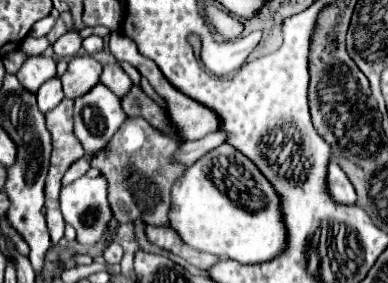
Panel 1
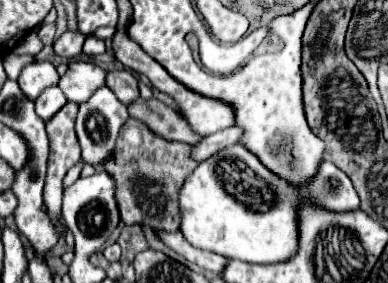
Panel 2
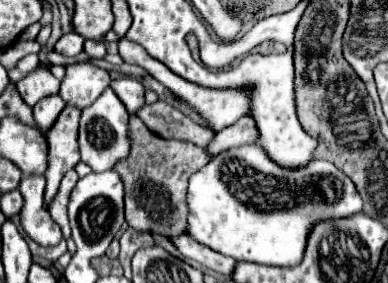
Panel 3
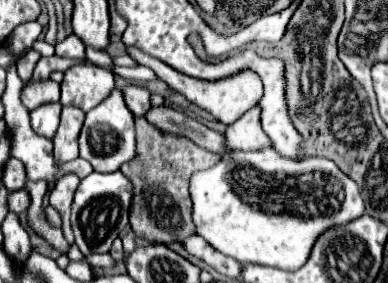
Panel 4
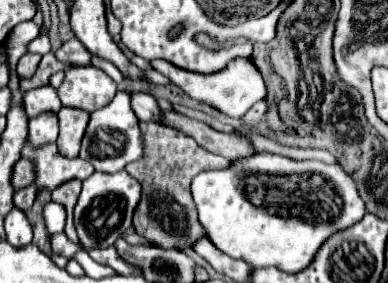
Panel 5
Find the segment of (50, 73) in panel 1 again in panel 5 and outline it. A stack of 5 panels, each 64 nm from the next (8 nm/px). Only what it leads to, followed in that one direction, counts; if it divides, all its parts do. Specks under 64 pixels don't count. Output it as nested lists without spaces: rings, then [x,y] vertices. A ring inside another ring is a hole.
[[[46,84],[46,86],[24,92],[24,108],[26,108],[28,118],[34,118],[40,112],[58,112],[62,104],[60,104],[56,88]]]

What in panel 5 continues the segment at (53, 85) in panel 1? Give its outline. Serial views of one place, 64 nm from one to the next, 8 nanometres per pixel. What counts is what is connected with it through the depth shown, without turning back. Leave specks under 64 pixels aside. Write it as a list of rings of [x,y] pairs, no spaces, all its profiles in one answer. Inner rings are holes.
[[[44,114],[44,116],[32,118],[28,128],[30,128],[30,142],[34,146],[56,142],[56,136],[58,136],[58,116],[56,114]]]

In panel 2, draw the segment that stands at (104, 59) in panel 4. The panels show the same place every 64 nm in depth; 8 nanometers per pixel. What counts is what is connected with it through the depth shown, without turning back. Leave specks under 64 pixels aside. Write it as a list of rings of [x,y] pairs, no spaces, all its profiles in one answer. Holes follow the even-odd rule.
[[[88,36],[88,38],[86,38],[86,42],[84,42],[84,52],[86,52],[88,56],[104,54],[104,40],[94,38],[94,36]]]

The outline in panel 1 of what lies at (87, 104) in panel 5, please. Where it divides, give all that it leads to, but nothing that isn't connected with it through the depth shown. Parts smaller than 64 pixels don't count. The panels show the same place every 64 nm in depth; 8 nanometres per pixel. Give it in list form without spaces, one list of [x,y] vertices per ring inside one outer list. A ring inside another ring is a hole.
[[[90,54],[74,56],[68,62],[68,70],[60,78],[64,86],[64,96],[72,100],[78,96],[84,96],[90,88],[94,88],[100,82],[100,70],[102,70],[102,64],[94,60]]]

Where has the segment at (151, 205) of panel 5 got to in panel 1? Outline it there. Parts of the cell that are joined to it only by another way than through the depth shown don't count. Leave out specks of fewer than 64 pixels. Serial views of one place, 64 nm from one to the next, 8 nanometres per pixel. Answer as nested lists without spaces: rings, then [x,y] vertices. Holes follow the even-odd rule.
[[[126,118],[116,136],[108,142],[108,148],[92,156],[90,166],[100,170],[108,180],[108,202],[118,222],[140,220],[144,224],[168,226],[170,188],[178,180],[176,176],[186,170],[186,166],[172,162],[178,146],[176,140],[152,128],[144,118]]]

